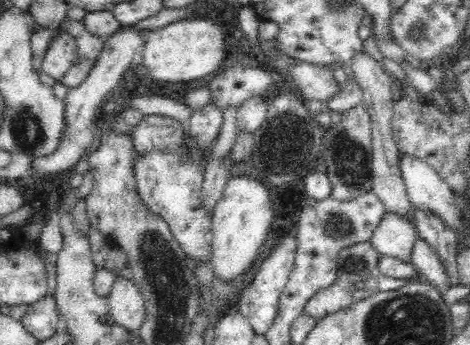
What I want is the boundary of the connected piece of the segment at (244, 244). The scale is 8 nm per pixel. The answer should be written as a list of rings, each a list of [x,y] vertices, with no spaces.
[[[231,173],[225,183],[221,199],[215,203],[212,213],[210,244],[214,276],[229,281],[247,273],[253,261],[257,259],[259,247],[265,243],[271,227],[273,204],[269,195],[269,186],[256,177]]]

